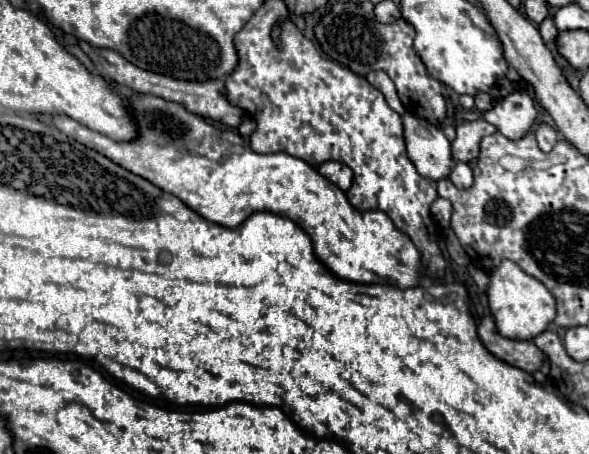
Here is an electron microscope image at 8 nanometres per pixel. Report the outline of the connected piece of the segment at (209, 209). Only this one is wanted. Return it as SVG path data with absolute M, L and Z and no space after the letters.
M147 93L125 95L123 99L127 103L127 113L131 115L131 121L137 127L137 137L131 141L113 141L107 135L101 135L97 131L91 131L89 127L83 127L81 123L73 121L67 115L53 115L53 125L65 135L79 139L79 143L83 143L85 147L99 151L113 163L119 163L123 169L151 181L161 191L167 191L179 197L183 203L187 203L187 207L191 207L195 213L199 213L203 219L211 223L217 223L223 227L237 227L251 213L257 213L257 211L271 211L275 215L291 219L311 237L315 245L315 253L321 259L321 263L341 279L347 279L353 283L387 283L395 287L413 287L421 279L421 271L417 269L421 259L411 239L407 239L407 235L397 231L391 219L383 211L353 209L345 191L335 187L329 179L323 179L303 159L297 159L287 153L269 153L269 155L255 153L241 139L239 133L235 131L229 133L229 131L221 131L213 127L203 117L187 111L181 103L165 101L161 97L147 95Z

